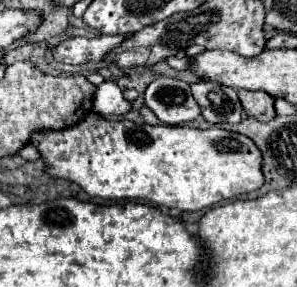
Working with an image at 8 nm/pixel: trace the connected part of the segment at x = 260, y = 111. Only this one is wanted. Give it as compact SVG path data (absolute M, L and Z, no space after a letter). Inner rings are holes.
M239 90L239 100L243 104L243 110L247 116L259 120L259 122L269 122L275 118L275 108L273 108L273 98L265 92L251 92L251 90Z

